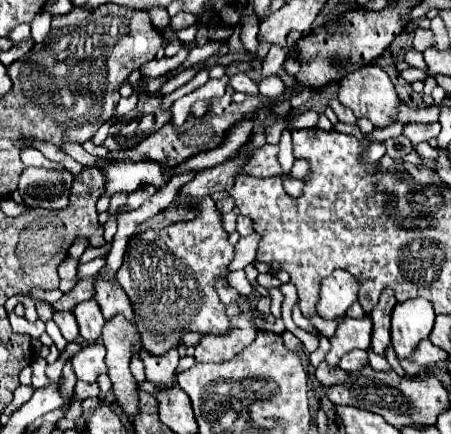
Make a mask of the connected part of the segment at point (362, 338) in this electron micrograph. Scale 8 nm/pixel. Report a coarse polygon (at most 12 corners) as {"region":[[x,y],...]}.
{"region":[[343,317],[335,335],[327,363],[337,361],[351,349],[371,345],[371,317]]}

